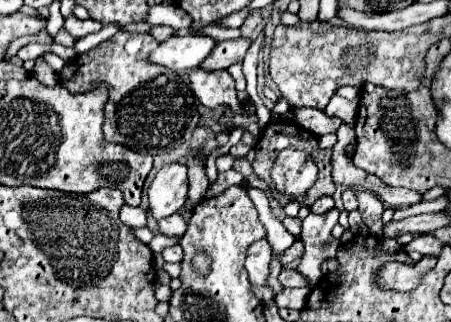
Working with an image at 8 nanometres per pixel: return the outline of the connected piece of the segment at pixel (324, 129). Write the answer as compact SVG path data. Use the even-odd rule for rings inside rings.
M292 109L296 115L296 121L308 129L314 135L326 135L326 133L336 133L342 121L338 117L328 117L324 111L318 109Z

